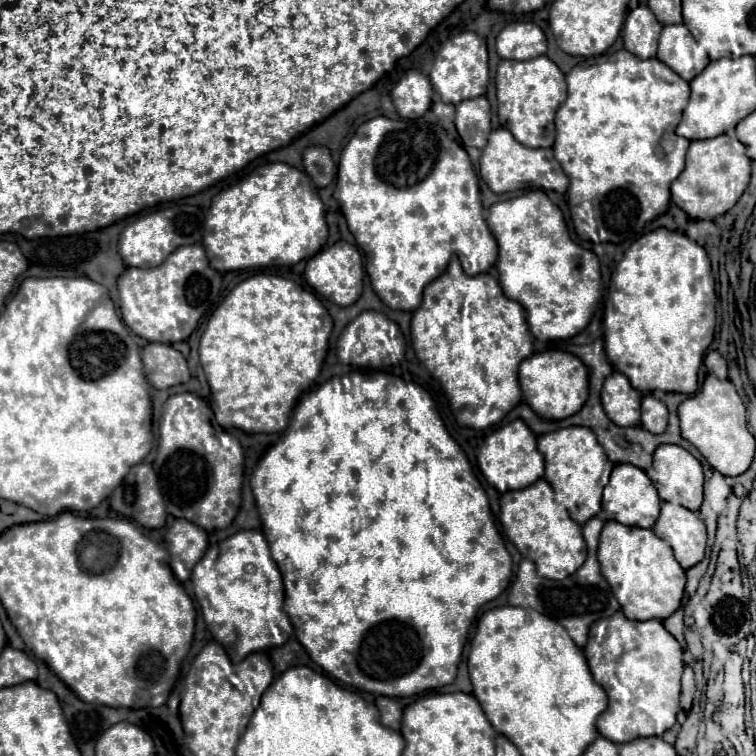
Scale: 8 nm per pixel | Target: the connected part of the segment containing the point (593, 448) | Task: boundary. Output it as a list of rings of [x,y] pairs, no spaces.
[[[565,427],[545,433],[537,439],[539,453],[545,457],[545,481],[553,487],[555,499],[569,511],[571,519],[579,525],[595,517],[602,509],[601,492],[609,482],[614,464],[605,455],[605,449],[597,441],[589,427]]]

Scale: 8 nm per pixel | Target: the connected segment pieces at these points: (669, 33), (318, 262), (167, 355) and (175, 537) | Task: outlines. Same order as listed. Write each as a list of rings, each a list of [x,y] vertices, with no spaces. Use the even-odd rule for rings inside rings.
[[[665,25],[659,37],[657,59],[671,67],[679,77],[691,81],[707,63],[707,53],[697,45],[685,25]]]
[[[337,241],[335,245],[319,251],[317,255],[313,255],[307,261],[305,267],[305,281],[325,299],[329,299],[331,303],[339,305],[339,307],[347,307],[353,305],[363,289],[363,259],[361,253],[355,245],[347,243],[347,241]]]
[[[149,343],[141,349],[141,359],[145,365],[145,377],[155,389],[169,389],[191,377],[185,357],[171,345]]]
[[[175,519],[164,539],[176,578],[181,582],[188,580],[193,565],[207,549],[207,531],[187,519]]]

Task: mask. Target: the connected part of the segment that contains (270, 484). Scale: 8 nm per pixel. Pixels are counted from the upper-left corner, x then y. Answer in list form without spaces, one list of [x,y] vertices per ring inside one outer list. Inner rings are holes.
[[[356,371],[331,377],[319,389],[309,391],[299,399],[289,427],[281,439],[265,451],[255,467],[251,489],[263,521],[263,535],[267,537],[271,555],[283,575],[287,595],[283,609],[291,619],[298,641],[328,676],[341,685],[387,697],[411,697],[453,683],[469,627],[479,607],[507,589],[513,575],[513,561],[495,525],[481,483],[473,477],[463,449],[447,433],[435,402],[426,390],[416,383],[379,371]]]

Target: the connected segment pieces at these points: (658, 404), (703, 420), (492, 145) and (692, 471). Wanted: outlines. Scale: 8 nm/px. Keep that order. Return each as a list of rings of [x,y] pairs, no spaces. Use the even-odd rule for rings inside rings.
[[[647,393],[641,403],[641,425],[649,433],[663,433],[667,427],[667,417],[669,413],[667,413],[665,403],[653,397],[651,393]]]
[[[709,375],[703,381],[703,389],[679,405],[679,421],[681,435],[691,441],[721,475],[737,477],[749,469],[755,455],[755,439],[747,429],[745,405],[729,379],[721,381],[715,375]]]
[[[499,127],[489,135],[489,143],[481,155],[479,173],[495,193],[509,193],[519,189],[553,189],[557,193],[565,193],[569,187],[569,179],[555,159],[553,149],[529,149],[515,141],[515,137],[505,127]]]
[[[659,445],[659,449],[653,453],[653,467],[647,471],[647,475],[655,483],[663,501],[699,511],[703,503],[703,467],[689,451],[679,445]]]

